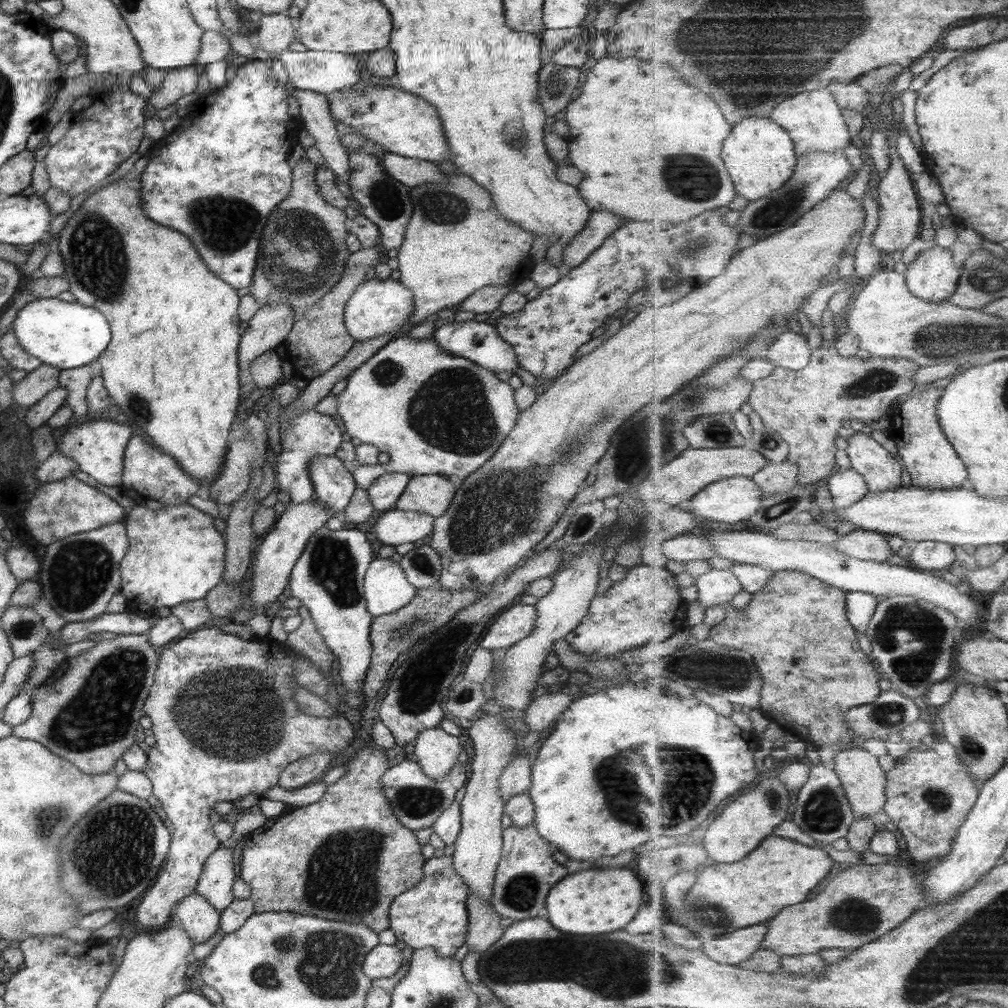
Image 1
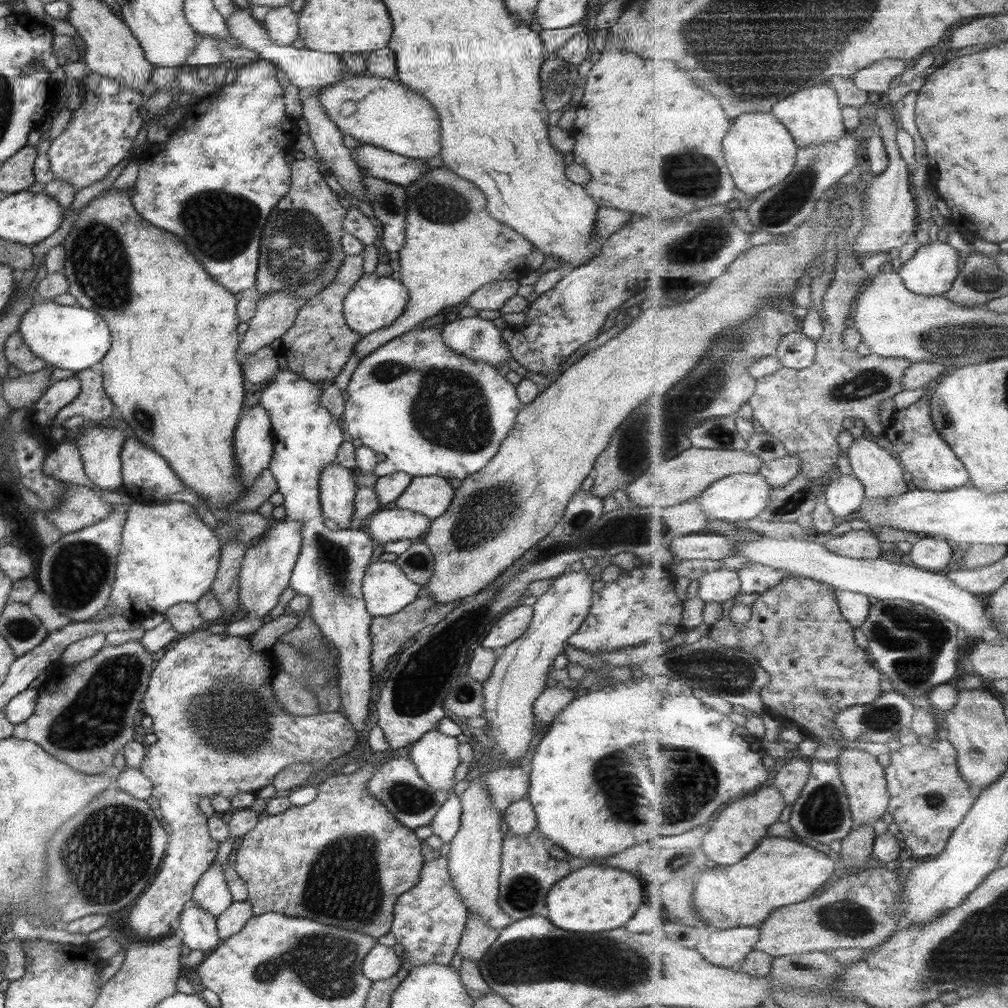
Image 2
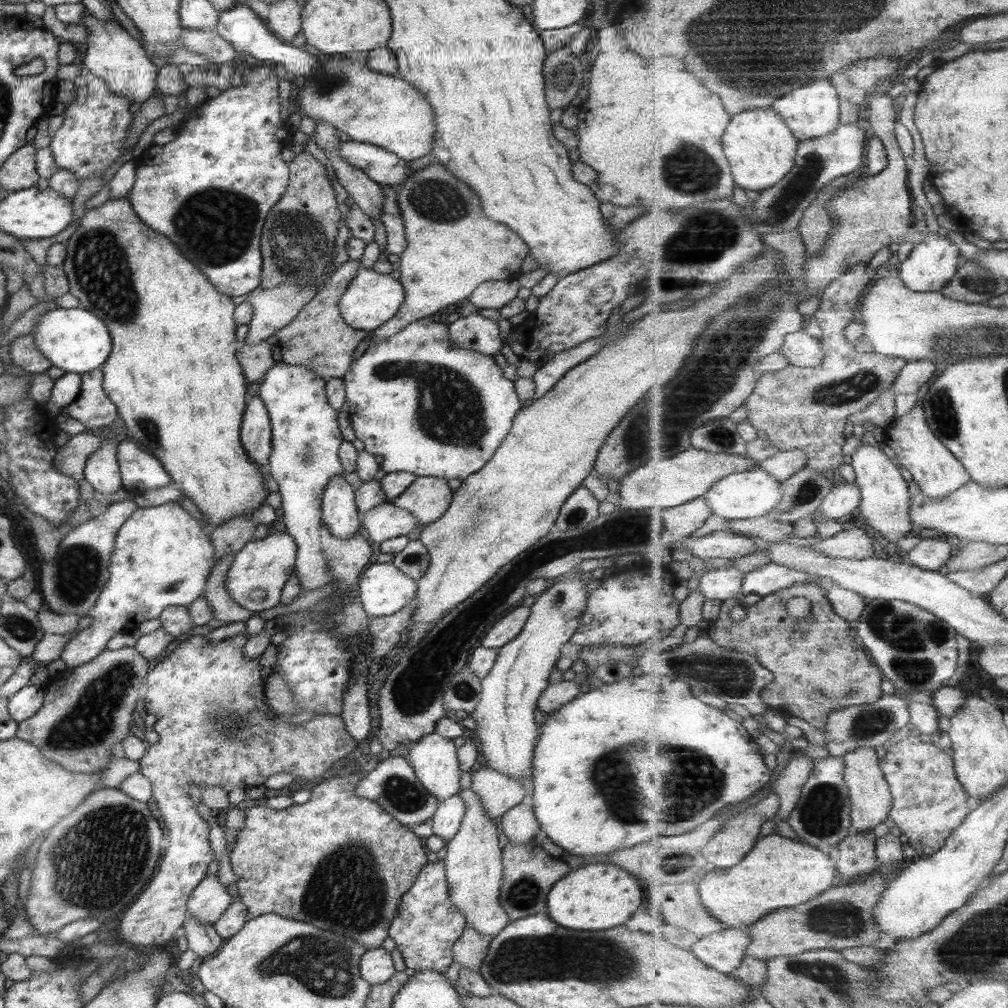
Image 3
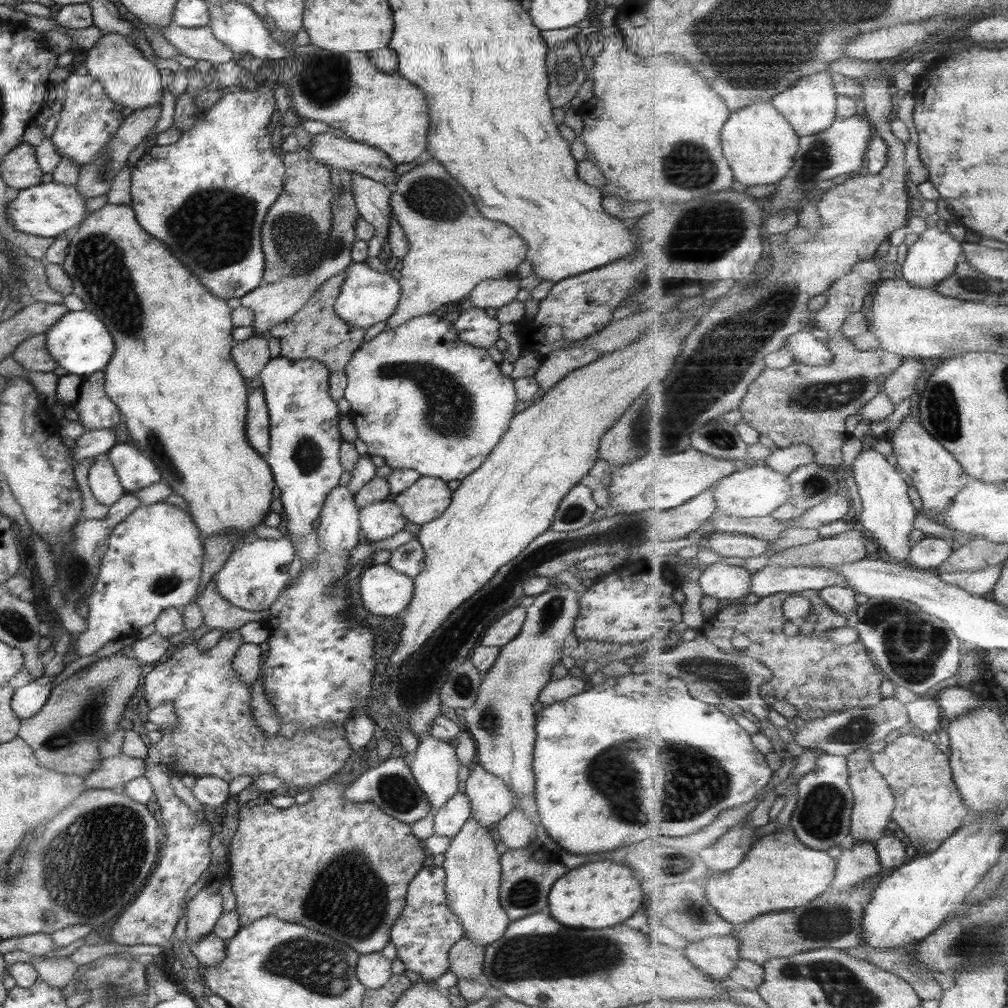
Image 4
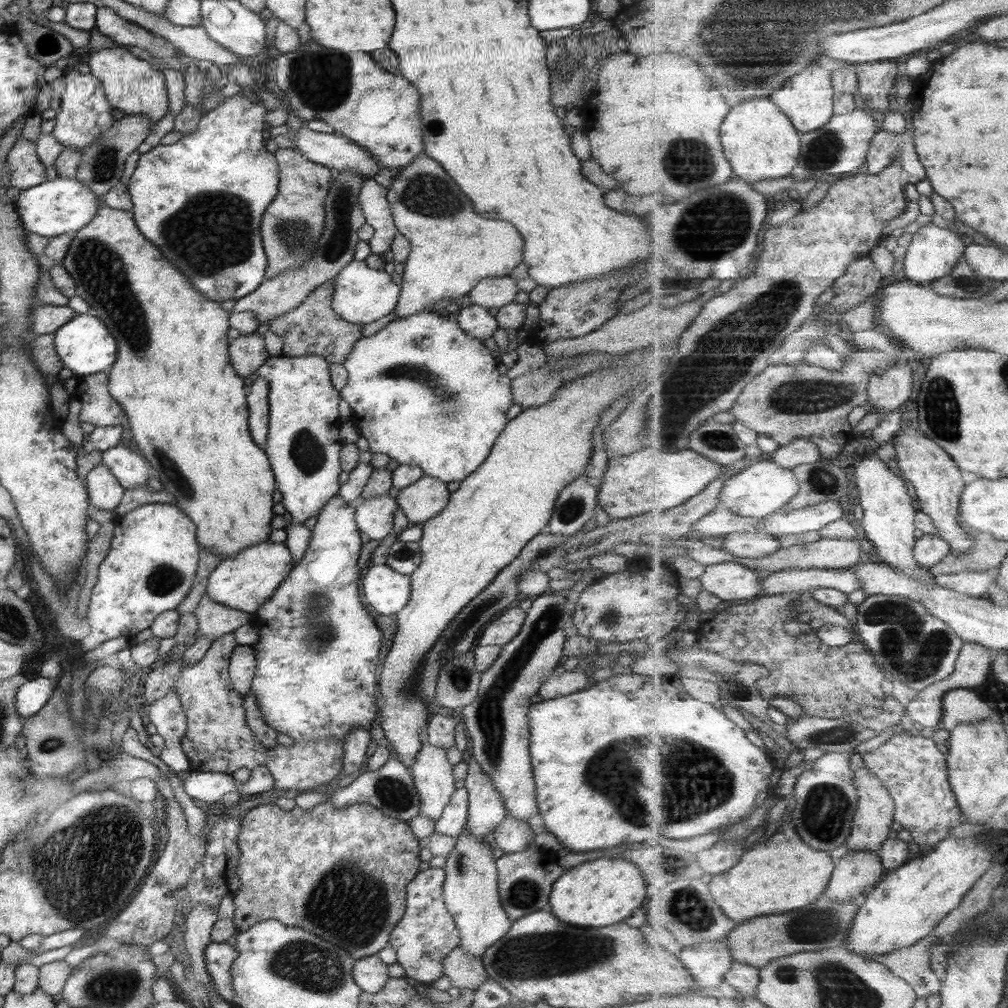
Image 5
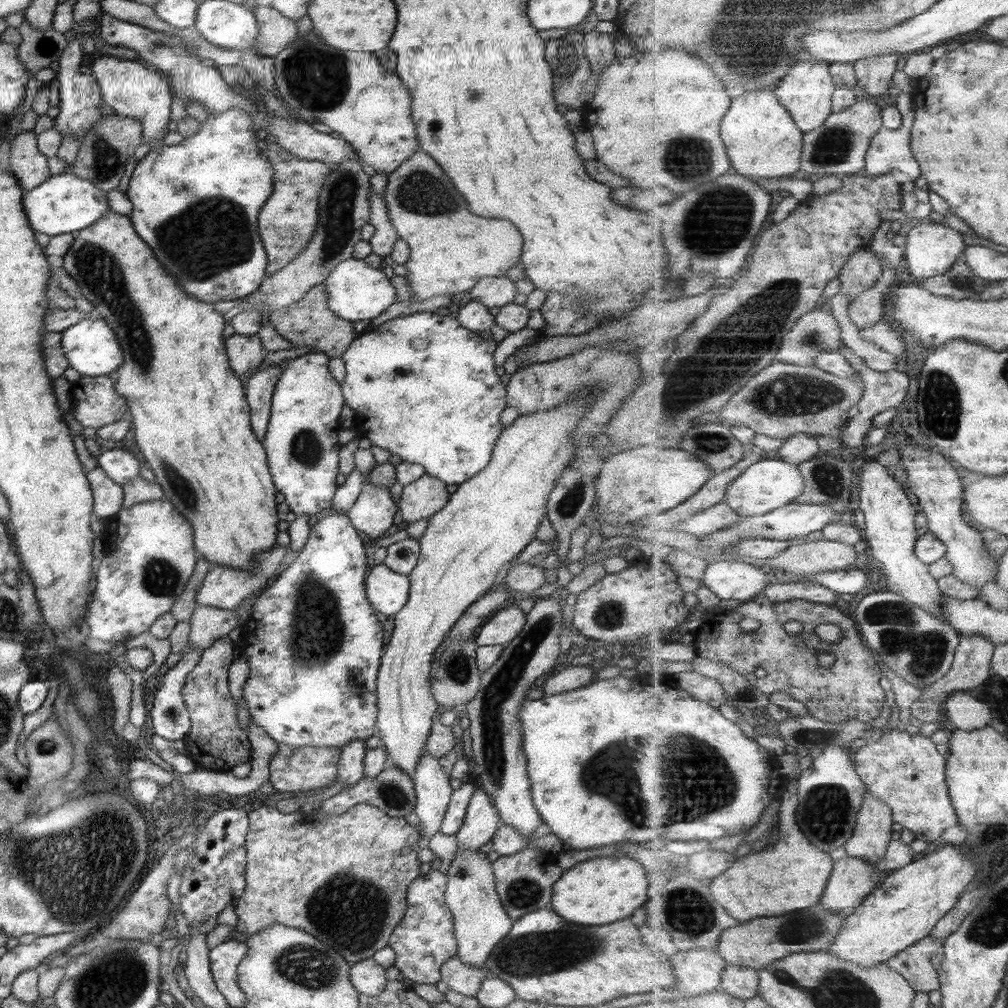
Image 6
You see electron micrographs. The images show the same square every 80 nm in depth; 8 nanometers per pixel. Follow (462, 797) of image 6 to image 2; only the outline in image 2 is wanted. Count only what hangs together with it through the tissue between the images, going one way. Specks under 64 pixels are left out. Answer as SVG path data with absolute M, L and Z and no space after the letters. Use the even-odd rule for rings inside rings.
M453 792L448 793L448 799L432 818L429 828L432 835L440 838L442 842L449 842L457 832L460 825L460 800Z

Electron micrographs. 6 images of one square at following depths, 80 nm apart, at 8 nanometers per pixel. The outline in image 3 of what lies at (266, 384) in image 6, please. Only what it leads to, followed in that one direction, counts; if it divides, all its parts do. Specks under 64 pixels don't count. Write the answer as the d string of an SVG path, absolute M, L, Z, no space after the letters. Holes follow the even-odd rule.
M251 397L244 406L239 426L241 448L248 459L261 468L266 469L271 452L270 420L263 401L258 397Z

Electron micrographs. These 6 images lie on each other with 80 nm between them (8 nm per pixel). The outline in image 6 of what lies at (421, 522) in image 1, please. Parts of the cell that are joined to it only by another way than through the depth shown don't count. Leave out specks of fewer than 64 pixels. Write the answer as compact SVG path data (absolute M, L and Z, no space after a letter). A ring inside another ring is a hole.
M364 479L361 492L351 505L351 508L346 512L346 515L349 517L353 528L358 531L363 538L376 539L380 538L383 532L387 532L387 529L393 524L391 518L393 518L396 509L397 506L393 503L393 499L391 495L389 495L387 488L370 484L370 482Z

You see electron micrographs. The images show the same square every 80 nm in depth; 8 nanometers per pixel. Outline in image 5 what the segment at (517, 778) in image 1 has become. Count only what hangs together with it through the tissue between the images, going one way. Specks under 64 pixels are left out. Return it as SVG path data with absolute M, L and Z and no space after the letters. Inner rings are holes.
M472 756L463 784L468 794L468 817L463 831L481 839L506 817L506 808L499 791Z

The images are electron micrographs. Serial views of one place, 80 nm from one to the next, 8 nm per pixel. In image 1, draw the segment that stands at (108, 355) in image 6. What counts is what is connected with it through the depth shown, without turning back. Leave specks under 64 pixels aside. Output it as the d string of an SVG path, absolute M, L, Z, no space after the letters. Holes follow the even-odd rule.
M36 297L35 300L27 302L16 312L11 331L25 352L60 371L95 365L96 358L110 341L109 324L101 316L101 312L81 306L77 301L65 302L56 297Z

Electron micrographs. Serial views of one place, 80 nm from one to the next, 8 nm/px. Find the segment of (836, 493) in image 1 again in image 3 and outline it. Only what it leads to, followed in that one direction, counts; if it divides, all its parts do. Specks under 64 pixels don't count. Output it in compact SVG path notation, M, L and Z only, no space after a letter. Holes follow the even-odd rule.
M843 481L833 487L814 516L825 515L839 521L859 510L861 503L862 494L859 485L856 482Z

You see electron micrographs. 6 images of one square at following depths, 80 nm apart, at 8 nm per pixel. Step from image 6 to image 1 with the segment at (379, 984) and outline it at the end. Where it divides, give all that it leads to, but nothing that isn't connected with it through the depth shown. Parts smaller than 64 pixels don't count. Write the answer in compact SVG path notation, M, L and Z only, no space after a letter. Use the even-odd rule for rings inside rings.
M376 944L362 962L362 971L371 980L393 976L402 965L401 950L395 945Z

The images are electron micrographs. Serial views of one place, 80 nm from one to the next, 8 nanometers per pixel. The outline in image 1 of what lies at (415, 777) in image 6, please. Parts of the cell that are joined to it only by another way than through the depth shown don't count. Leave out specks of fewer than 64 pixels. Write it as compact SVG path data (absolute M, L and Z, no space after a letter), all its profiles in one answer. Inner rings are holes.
M439 727L419 731L412 743L415 762L426 777L438 779L457 762L460 751L457 743L456 736Z

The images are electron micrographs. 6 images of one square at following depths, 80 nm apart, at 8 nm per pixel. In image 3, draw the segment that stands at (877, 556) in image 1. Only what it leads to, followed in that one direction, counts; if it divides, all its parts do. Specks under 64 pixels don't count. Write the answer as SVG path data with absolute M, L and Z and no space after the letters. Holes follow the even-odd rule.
M847 528L845 532L838 532L831 538L819 538L808 542L815 550L830 556L831 559L848 558L863 560L875 557L873 540L861 528Z

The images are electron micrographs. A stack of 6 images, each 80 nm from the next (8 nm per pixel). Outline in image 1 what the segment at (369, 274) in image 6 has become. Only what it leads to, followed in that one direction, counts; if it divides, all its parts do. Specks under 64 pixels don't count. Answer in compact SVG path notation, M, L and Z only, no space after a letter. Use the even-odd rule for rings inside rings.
M376 278L364 280L346 300L343 313L346 331L354 343L369 340L388 332L398 332L410 319L414 309L413 303L412 292L398 280Z

